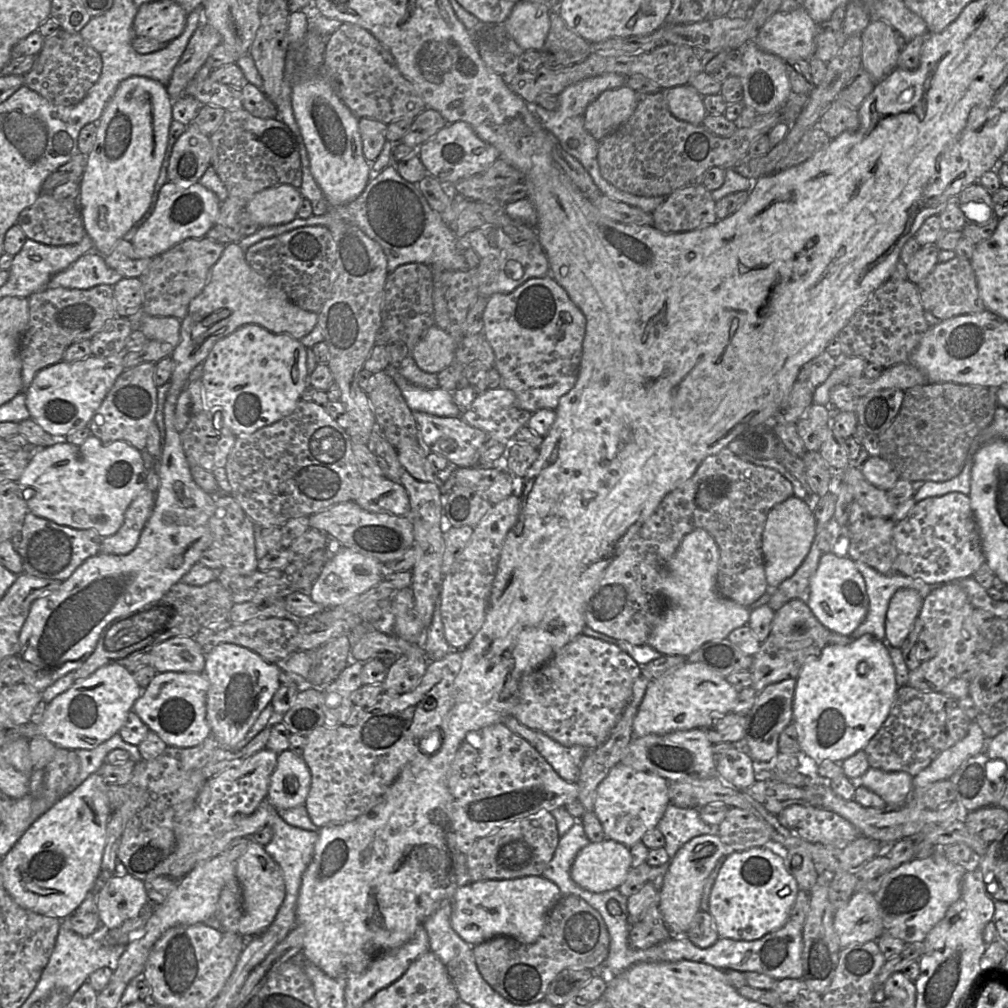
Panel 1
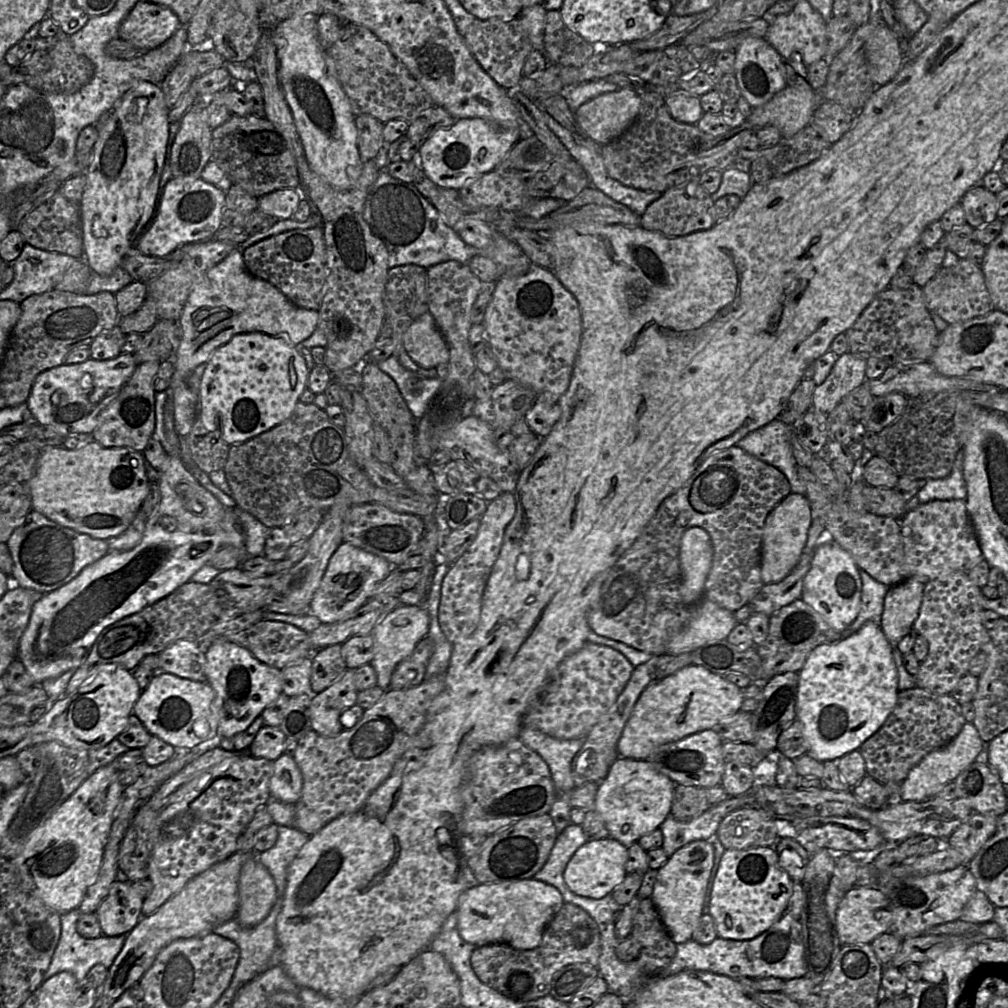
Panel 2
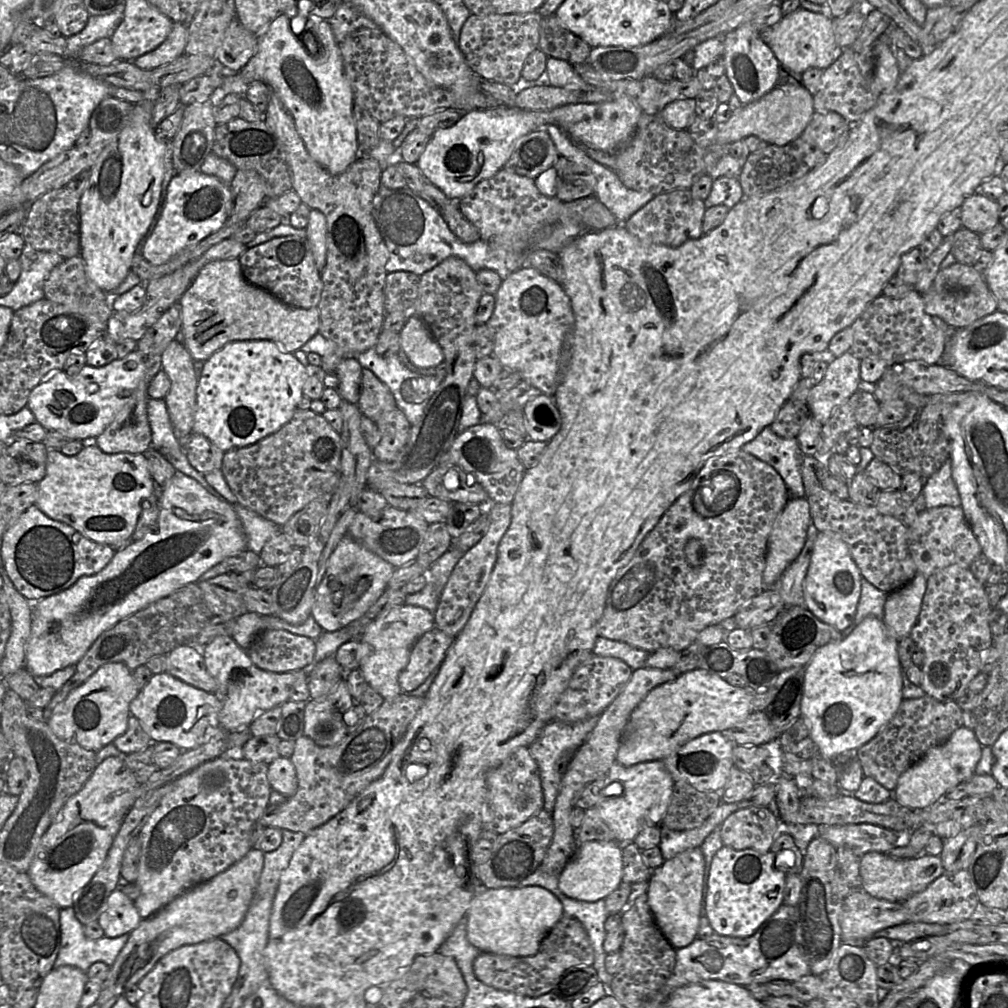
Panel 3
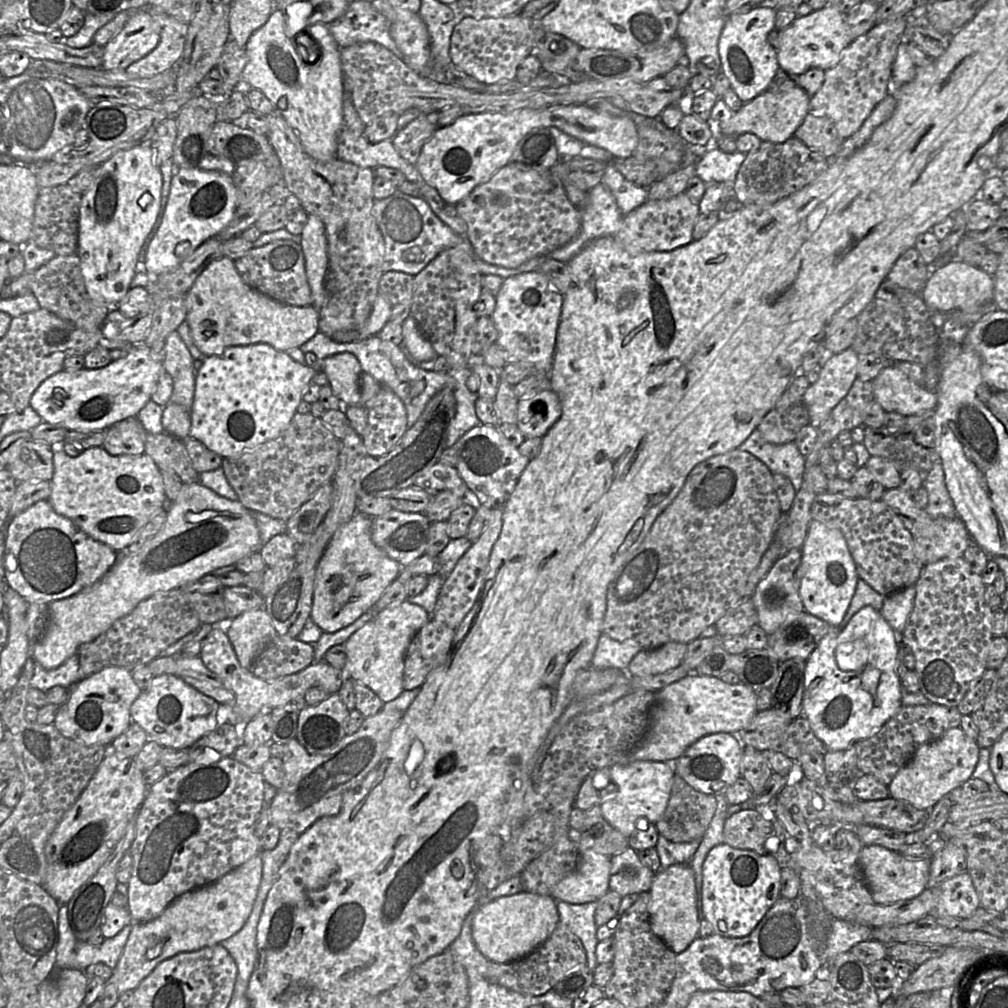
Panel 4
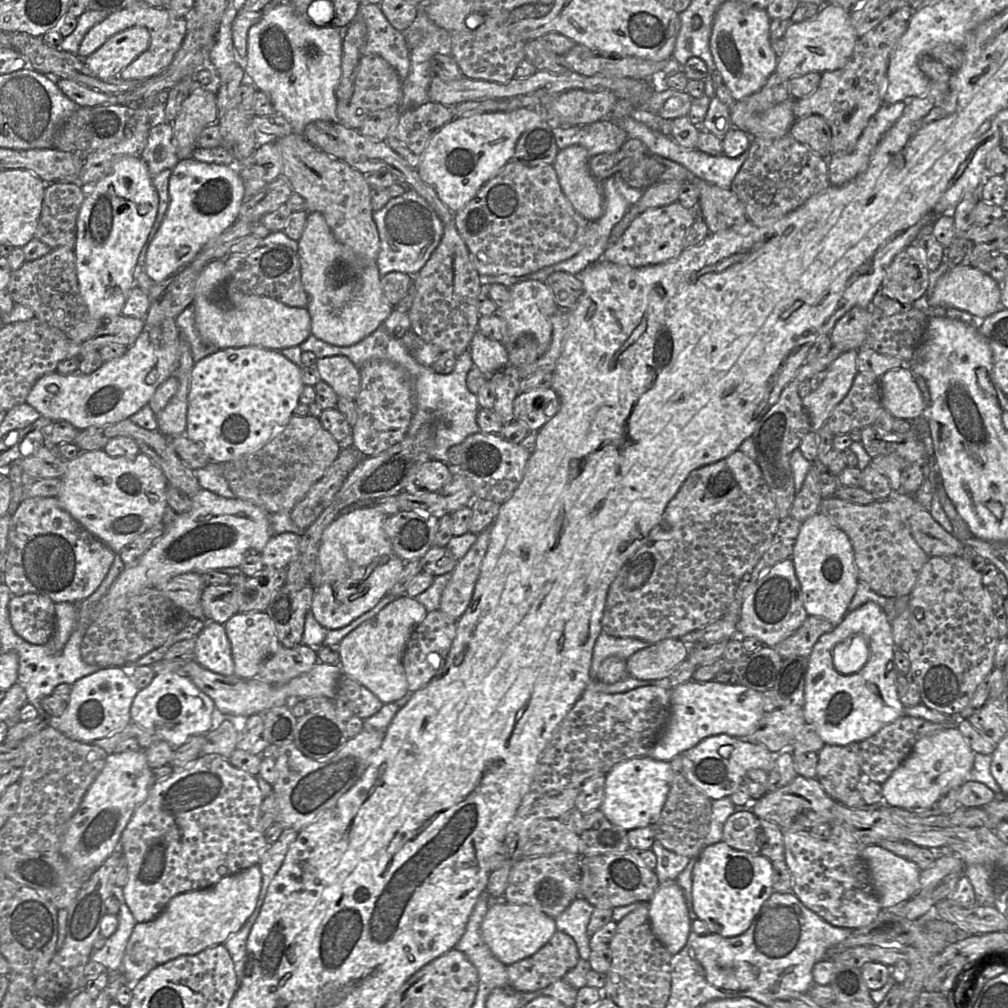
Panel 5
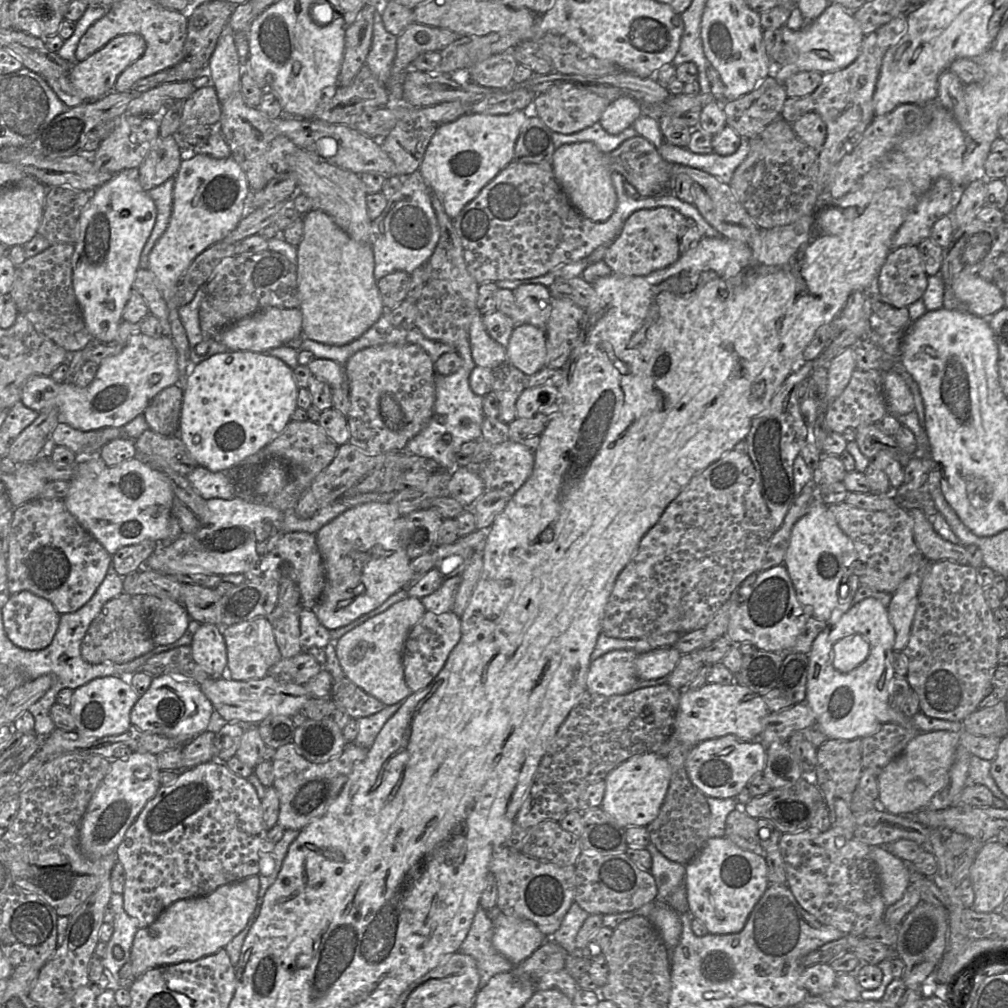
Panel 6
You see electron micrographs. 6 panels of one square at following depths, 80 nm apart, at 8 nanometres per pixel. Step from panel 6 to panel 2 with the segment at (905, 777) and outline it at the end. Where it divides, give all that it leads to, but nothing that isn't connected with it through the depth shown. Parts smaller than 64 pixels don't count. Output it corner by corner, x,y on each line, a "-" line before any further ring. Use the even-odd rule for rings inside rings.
966,722
957,736
945,746
929,752
917,763
900,783
899,798
902,801
924,801
937,796
944,786
956,779
971,763
983,748
984,741
973,722

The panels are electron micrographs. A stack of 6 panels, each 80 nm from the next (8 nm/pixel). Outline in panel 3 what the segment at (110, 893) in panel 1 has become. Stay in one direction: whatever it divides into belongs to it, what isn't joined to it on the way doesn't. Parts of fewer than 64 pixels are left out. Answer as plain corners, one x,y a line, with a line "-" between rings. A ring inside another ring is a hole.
118,887
108,897
106,909
100,915
98,922
104,931
104,936
116,938
130,934
141,920
134,901

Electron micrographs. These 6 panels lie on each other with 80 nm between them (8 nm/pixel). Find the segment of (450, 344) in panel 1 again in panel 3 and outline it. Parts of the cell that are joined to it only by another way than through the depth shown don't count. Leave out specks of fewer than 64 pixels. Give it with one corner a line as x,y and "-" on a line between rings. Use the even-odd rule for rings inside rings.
417,315
408,318
401,332
401,348
421,368
436,367
444,361
441,346
433,338
424,321

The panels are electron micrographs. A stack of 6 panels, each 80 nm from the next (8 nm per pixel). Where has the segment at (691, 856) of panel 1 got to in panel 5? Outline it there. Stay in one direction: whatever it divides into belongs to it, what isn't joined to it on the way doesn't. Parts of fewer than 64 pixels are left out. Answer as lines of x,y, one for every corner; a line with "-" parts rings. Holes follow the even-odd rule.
676,881
659,884
649,901
650,926
673,956
686,945
692,930
692,920
684,899
683,891

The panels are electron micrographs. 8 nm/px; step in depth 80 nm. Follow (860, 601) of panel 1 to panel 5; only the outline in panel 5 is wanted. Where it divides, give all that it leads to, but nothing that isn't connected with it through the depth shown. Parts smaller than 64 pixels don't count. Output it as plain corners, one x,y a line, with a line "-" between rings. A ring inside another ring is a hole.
817,512
801,525
791,559
807,613
838,625
848,613
859,583
854,550
848,535
826,515

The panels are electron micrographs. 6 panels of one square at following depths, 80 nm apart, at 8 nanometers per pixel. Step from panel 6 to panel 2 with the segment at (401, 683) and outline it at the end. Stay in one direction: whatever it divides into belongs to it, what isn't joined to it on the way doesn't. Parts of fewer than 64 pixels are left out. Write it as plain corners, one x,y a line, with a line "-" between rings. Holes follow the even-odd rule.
398,605
385,614
374,626
371,635
375,641
375,654
370,665
377,674
377,683
385,691
389,688
392,673
399,662
407,658
416,644
427,636
430,617
424,605

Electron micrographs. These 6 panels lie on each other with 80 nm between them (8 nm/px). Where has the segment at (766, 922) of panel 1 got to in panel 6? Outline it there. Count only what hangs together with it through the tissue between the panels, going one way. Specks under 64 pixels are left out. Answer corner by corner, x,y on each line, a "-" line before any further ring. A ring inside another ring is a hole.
724,836
708,838
696,857
686,864
684,885
694,919
699,920
710,934
734,934
744,928
753,908
770,883
765,857
740,849

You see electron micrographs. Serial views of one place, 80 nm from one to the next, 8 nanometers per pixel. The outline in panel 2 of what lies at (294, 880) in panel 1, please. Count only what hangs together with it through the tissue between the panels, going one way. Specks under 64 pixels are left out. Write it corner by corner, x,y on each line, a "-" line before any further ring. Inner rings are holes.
278,825
275,845
262,853
256,853
274,879
277,896
284,897
287,870
309,838
309,835
294,827

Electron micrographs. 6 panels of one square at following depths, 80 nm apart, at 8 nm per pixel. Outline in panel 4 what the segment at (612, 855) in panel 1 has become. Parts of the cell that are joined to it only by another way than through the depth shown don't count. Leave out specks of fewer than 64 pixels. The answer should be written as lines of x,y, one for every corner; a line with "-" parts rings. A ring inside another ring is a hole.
593,850
580,853
577,868
554,886
551,895
571,904
597,902
609,891
610,859

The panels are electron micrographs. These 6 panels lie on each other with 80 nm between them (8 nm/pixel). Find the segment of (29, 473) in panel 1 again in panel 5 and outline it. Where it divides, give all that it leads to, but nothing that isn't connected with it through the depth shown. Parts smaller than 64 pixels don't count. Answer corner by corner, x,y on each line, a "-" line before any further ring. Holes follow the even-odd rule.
103,449
83,451
73,460
64,460
57,451
54,454
64,463
62,488
57,496
60,506
83,528
118,553
140,534
162,522
167,502
168,480
162,470
145,454
135,457
110,457

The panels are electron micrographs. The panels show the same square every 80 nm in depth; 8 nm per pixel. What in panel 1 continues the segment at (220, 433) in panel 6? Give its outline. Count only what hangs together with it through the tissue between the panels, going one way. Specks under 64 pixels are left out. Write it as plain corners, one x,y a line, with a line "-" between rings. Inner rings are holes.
247,324
220,339
203,362
201,382
204,402
212,415
215,426
216,415
220,427
226,427
236,437
249,435
290,415
301,394
309,383
307,375
306,347
287,334
276,334
259,325

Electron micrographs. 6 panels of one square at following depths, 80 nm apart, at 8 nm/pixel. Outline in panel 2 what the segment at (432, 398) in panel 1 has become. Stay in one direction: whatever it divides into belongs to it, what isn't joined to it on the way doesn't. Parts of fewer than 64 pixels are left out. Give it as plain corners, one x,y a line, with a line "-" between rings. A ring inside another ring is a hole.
395,355
376,365
395,381
412,415
419,420
425,414
443,380
438,377
427,378
406,369

